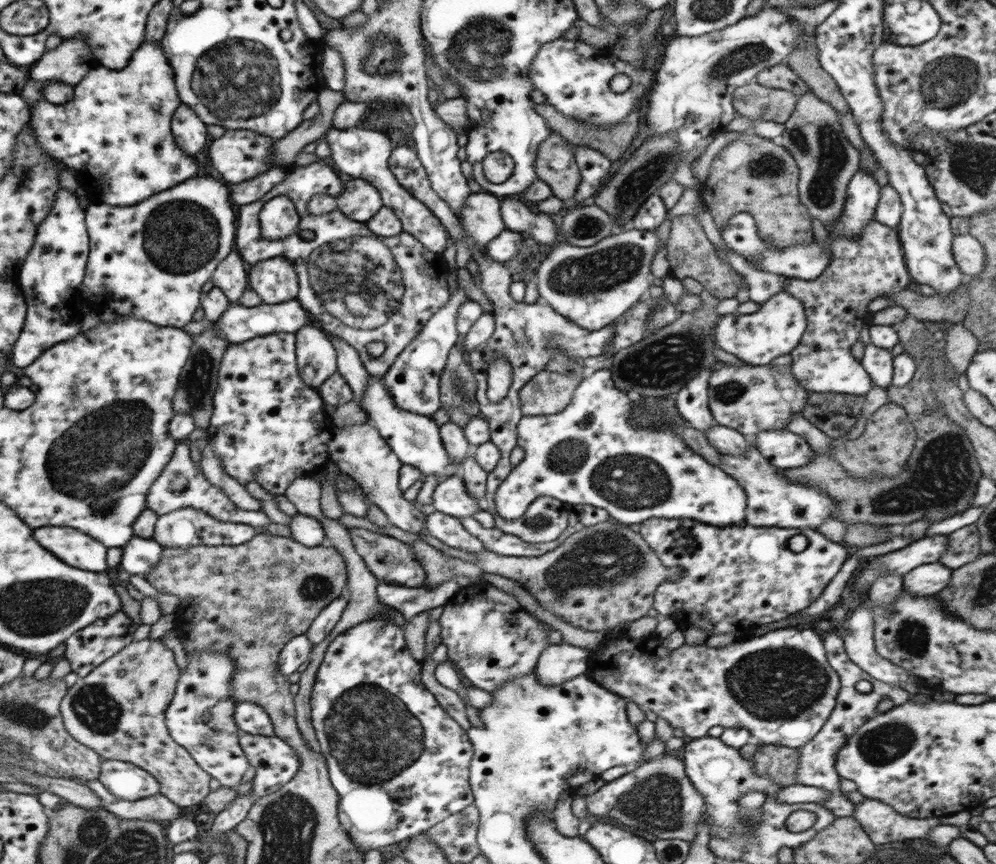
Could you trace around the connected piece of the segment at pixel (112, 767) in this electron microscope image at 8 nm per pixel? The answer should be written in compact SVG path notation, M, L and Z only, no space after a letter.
M102 759L102 774L98 780L122 800L140 800L162 792L158 778L128 761Z

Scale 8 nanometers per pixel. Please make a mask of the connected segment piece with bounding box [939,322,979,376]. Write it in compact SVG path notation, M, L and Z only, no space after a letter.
M954 323L939 334L945 340L945 357L954 368L957 376L967 371L973 356L979 350L979 342L966 327Z

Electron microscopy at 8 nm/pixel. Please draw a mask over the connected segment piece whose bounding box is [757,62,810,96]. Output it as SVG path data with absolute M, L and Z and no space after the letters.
M780 63L757 74L757 82L768 88L784 89L800 96L809 92L809 86L789 67Z

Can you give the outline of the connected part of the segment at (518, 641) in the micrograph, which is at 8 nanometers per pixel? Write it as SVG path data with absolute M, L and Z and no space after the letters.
M473 582L456 592L444 605L438 621L441 626L441 641L447 647L450 662L474 687L489 693L504 688L504 684L508 684L510 680L535 673L540 654L550 646L548 633L536 617L524 609L514 595L509 595L504 592L504 588L497 588L496 584L488 582Z

